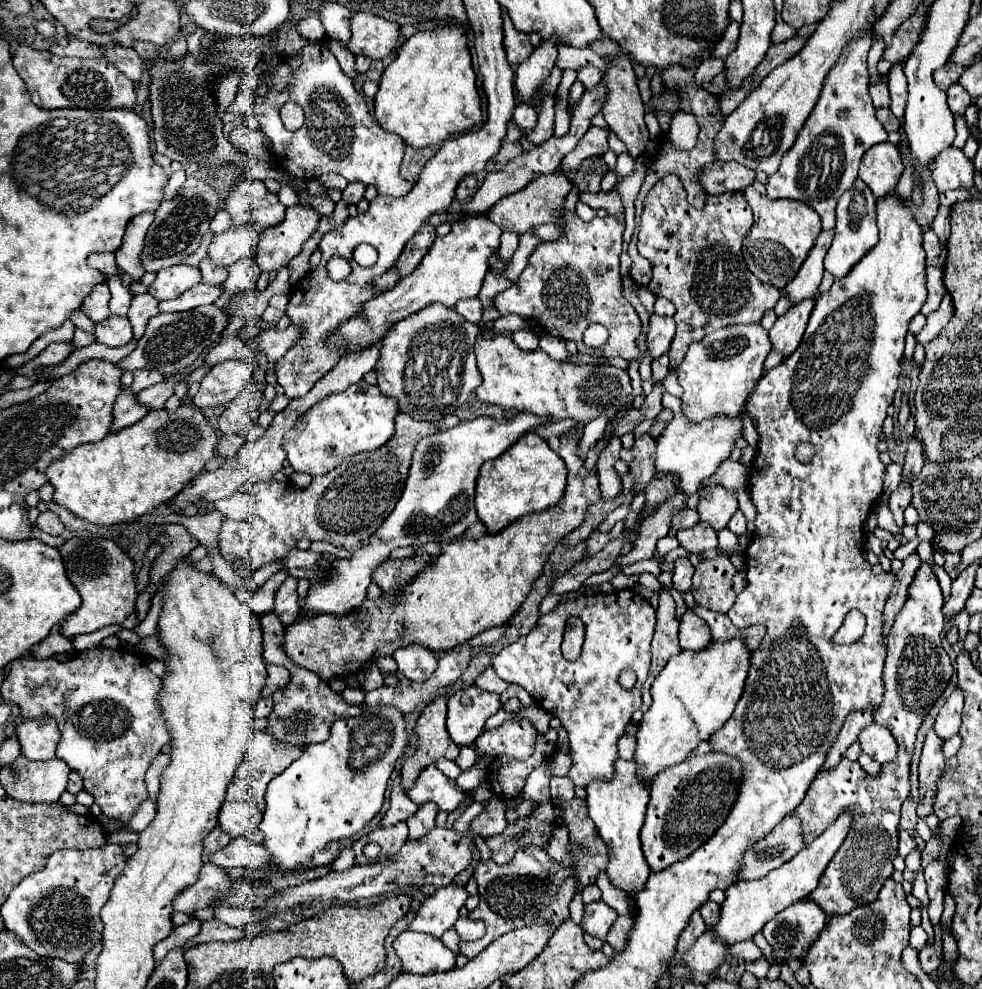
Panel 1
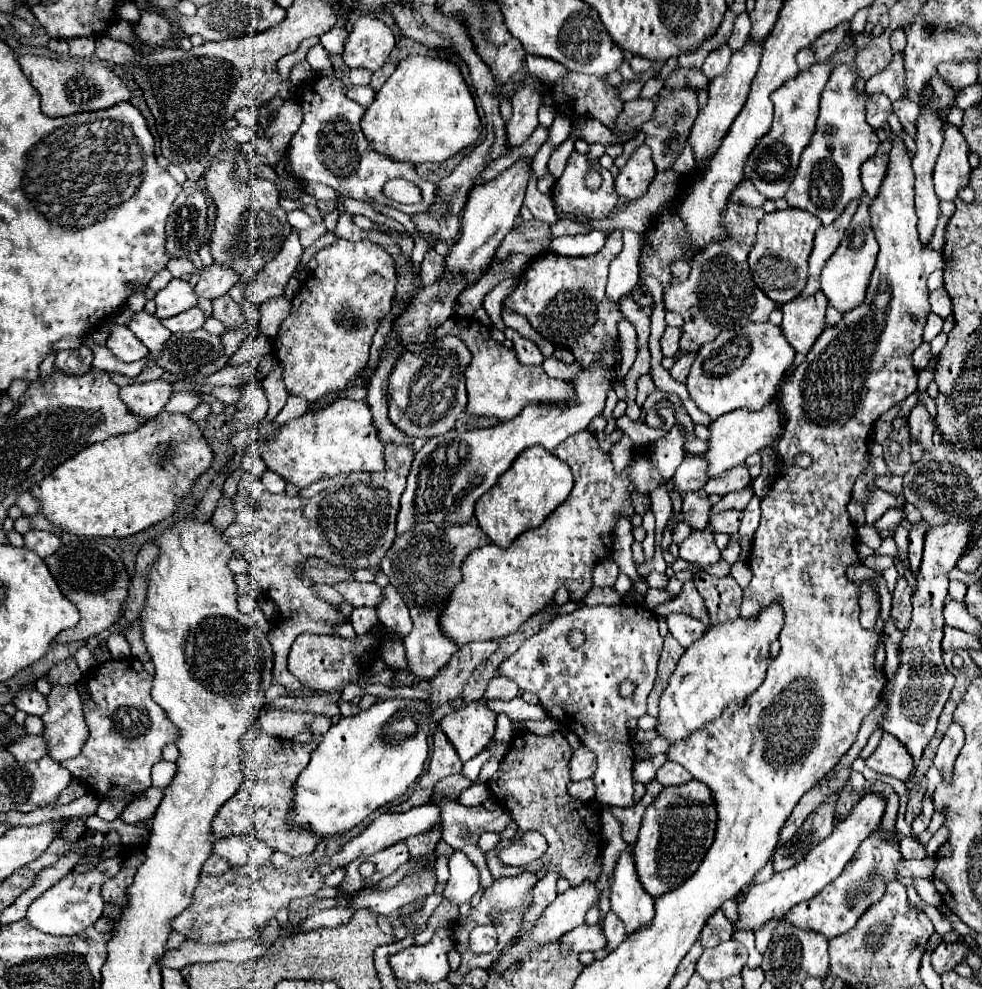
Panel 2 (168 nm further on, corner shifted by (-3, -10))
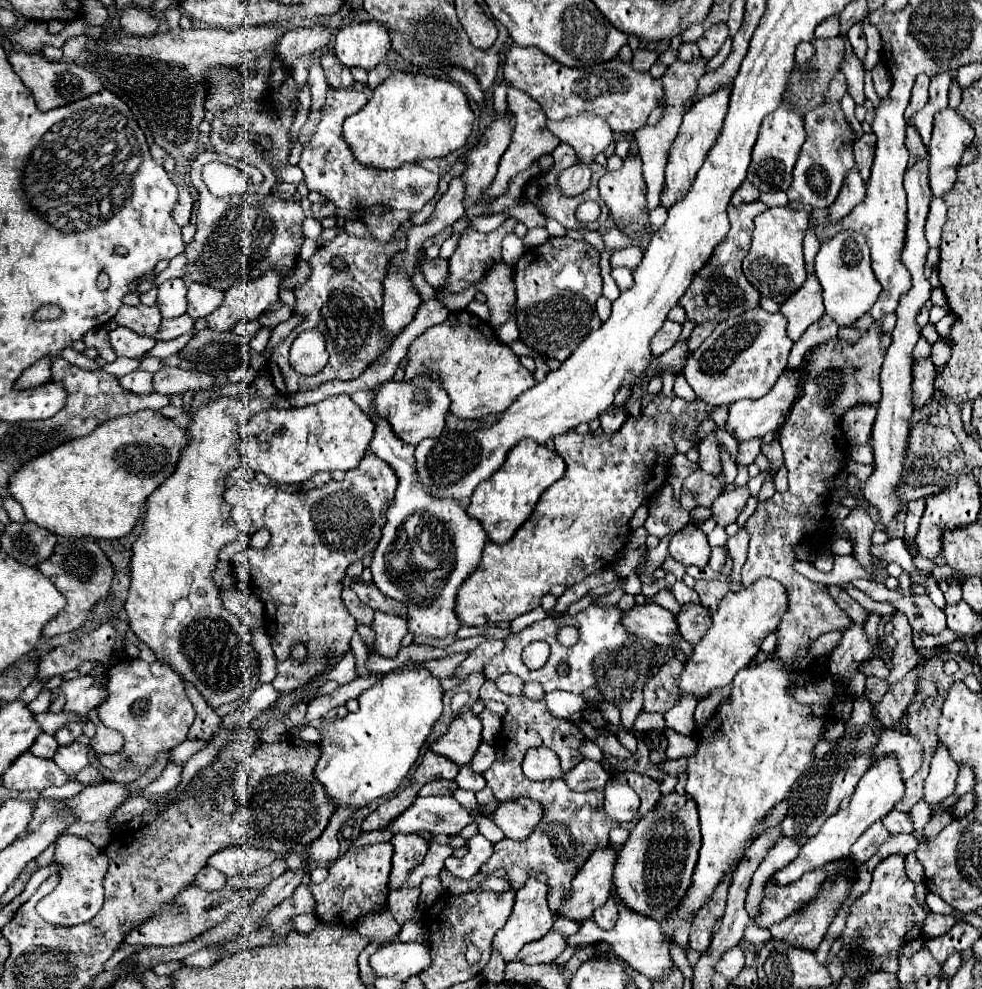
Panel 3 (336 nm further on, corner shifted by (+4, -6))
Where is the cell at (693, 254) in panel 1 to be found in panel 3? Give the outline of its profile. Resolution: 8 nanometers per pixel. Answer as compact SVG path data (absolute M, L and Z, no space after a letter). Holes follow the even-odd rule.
M761 201L755 203L743 203L743 205L729 205L729 221L731 221L731 231L723 243L715 249L711 261L695 275L691 287L687 293L681 297L681 305L687 311L687 319L693 319L697 323L715 319L715 321L725 321L727 317L739 315L743 311L755 309L759 305L759 293L755 287L745 279L741 271L741 261L749 253L751 247L751 233L753 233L753 219L765 211L767 205Z

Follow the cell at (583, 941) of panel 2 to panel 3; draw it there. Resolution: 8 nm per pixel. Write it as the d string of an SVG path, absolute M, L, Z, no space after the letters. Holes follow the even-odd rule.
M547 933L545 937L531 941L531 945L525 945L519 951L519 961L525 965L537 965L537 963L551 963L565 951L565 937L559 933Z

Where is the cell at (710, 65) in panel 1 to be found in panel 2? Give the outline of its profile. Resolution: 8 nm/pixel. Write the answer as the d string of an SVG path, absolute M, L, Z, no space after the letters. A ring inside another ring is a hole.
M728 45L712 51L712 53L706 57L704 65L702 65L702 73L712 81L714 77L718 77L718 75L722 75L722 73L726 71L726 67L728 67L728 63L730 63L730 57L732 57L732 51L730 51Z

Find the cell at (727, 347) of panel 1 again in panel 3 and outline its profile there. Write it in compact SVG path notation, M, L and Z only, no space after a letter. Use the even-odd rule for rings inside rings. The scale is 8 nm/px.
M755 307L739 317L721 321L701 347L689 355L685 377L697 399L711 407L731 405L737 399L759 399L771 391L785 371L791 347L793 341L787 337L787 319L783 319L783 313L767 313Z

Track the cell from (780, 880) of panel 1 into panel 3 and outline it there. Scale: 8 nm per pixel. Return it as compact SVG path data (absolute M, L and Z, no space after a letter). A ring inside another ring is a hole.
M883 757L883 761L875 761L873 767L861 777L861 781L855 787L855 793L851 795L849 807L841 809L837 813L833 813L823 827L819 829L819 833L815 837L811 837L803 847L797 859L793 859L787 867L783 867L781 871L777 871L773 877L779 885L787 885L791 881L797 881L803 873L813 871L823 867L829 861L847 857L851 853L851 845L869 829L869 825L873 825L875 821L883 819L893 805L903 797L905 793L905 783L899 775L899 761L895 761L895 757Z

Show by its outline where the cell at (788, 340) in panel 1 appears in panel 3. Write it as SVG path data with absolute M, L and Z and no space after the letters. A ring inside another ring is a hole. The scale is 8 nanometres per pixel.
M809 273L803 287L783 303L781 313L789 319L787 335L791 337L791 341L799 341L807 327L823 317L825 307L821 299L821 285L815 273Z

